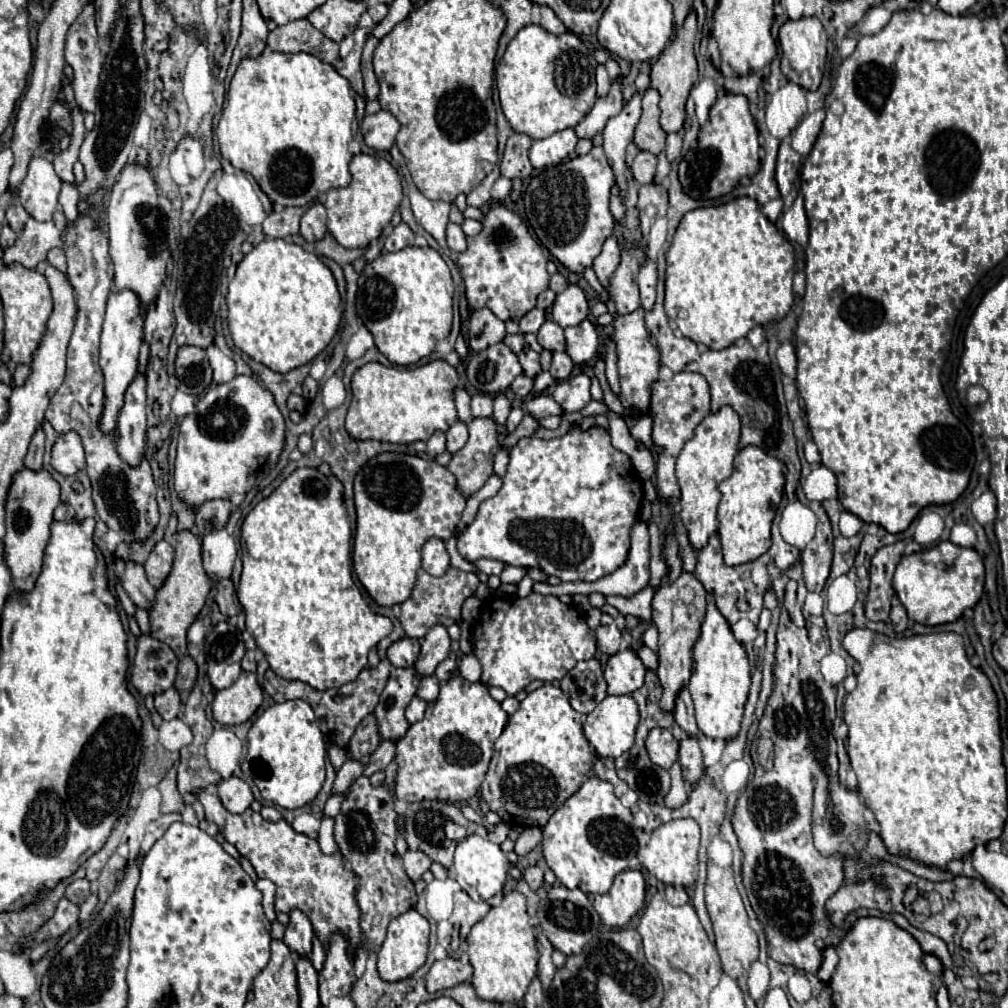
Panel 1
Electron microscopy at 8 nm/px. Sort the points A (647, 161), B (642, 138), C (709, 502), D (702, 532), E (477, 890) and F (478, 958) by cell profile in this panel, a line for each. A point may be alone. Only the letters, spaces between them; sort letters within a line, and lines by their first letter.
A
B
C D
E
F

